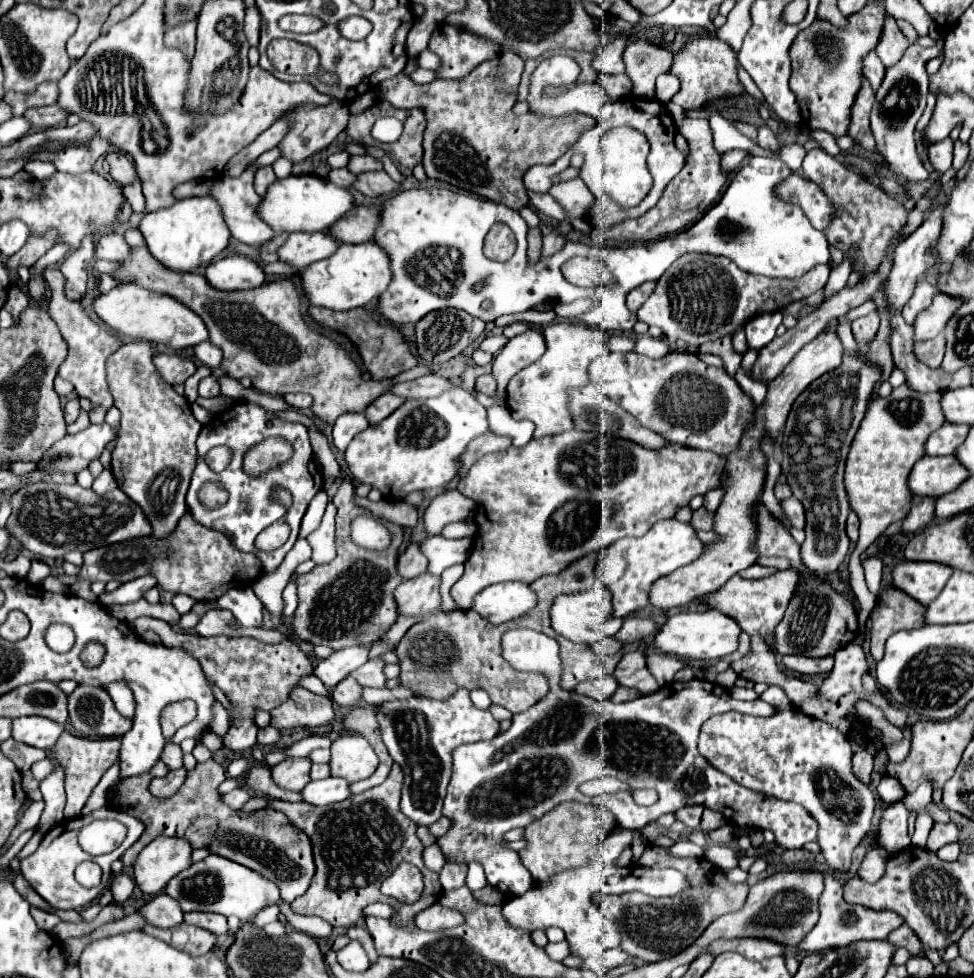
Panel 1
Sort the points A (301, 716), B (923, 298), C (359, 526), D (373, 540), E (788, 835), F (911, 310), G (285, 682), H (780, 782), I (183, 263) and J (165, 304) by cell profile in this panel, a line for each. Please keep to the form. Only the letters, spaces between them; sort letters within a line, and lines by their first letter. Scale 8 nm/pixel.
A
B F
C D
E
G
H
I
J

